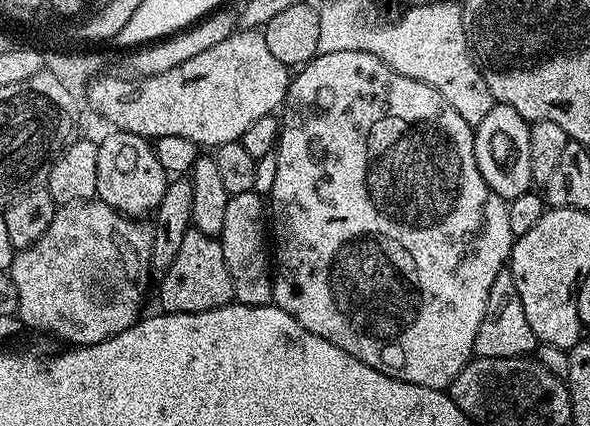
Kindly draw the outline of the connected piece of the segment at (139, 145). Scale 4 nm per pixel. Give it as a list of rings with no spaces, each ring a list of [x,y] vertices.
[[[114,129],[105,139],[97,142],[99,148],[99,176],[97,177],[97,198],[115,208],[125,217],[134,220],[144,219],[144,214],[152,215],[156,211],[164,193],[171,181],[170,175],[165,173],[163,164],[159,164],[159,156],[154,143],[147,138],[140,138],[126,130]]]

